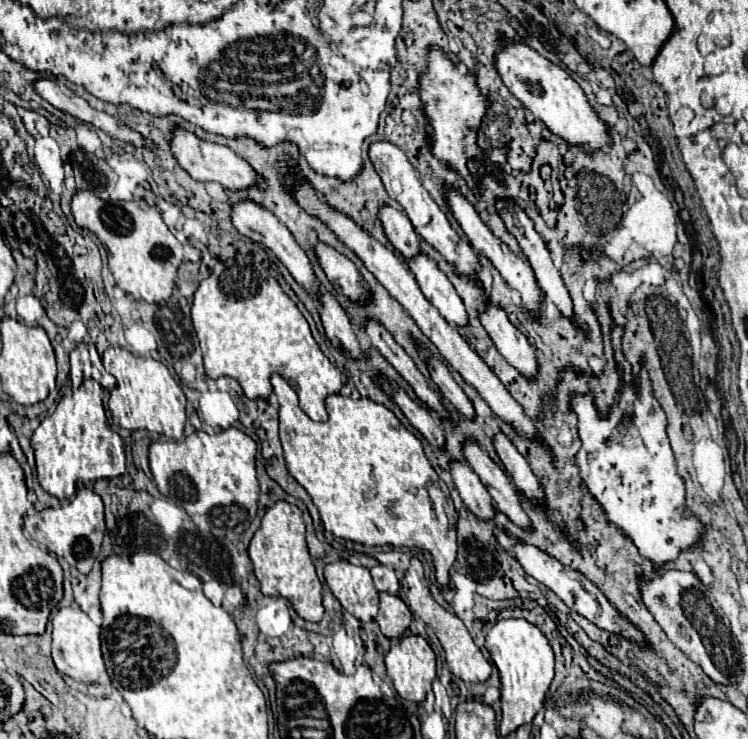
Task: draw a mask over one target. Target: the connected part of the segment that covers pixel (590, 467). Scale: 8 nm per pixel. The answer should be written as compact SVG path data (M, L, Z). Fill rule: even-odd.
M614 325L612 343L614 343L614 351L616 351L616 361L620 361L622 369L624 369L624 385L622 385L618 405L610 409L608 417L600 417L590 395L578 395L578 397L574 397L574 401L570 401L570 408L578 415L578 433L580 433L580 441L582 441L582 449L576 455L576 465L580 469L580 475L584 479L588 491L604 507L610 523L624 529L626 535L638 547L638 551L644 557L652 559L652 563L658 567L658 565L664 565L666 561L676 559L680 549L696 545L700 535L702 535L702 523L696 517L674 521L674 511L678 507L684 507L686 493L684 493L684 481L676 471L674 453L672 453L670 443L668 443L666 415L652 395L652 385L650 385L646 369L642 369L642 373L640 373L640 397L636 397L636 393L630 385L632 383L632 367L620 351L620 337L622 337L622 327Z

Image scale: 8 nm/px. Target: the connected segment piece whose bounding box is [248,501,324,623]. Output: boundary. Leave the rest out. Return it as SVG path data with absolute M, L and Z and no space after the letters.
M286 501L274 503L266 515L262 517L260 529L254 533L248 555L254 565L254 573L260 581L264 595L282 595L286 597L294 611L304 621L318 623L324 615L322 607L322 583L320 583L314 563L310 559L306 539L304 539L304 523L302 523L302 511L296 505L290 505Z

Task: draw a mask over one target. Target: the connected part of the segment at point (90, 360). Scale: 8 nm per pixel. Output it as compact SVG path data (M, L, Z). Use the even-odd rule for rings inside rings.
M80 343L70 354L70 381L72 389L77 389L85 379L97 380L104 389L102 402L108 412L110 392L116 385L116 379L109 374L103 364L96 347L93 344Z

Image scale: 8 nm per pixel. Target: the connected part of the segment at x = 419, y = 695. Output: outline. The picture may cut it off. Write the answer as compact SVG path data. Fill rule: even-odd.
M410 635L392 645L386 669L402 699L422 703L436 677L436 657L424 637Z

